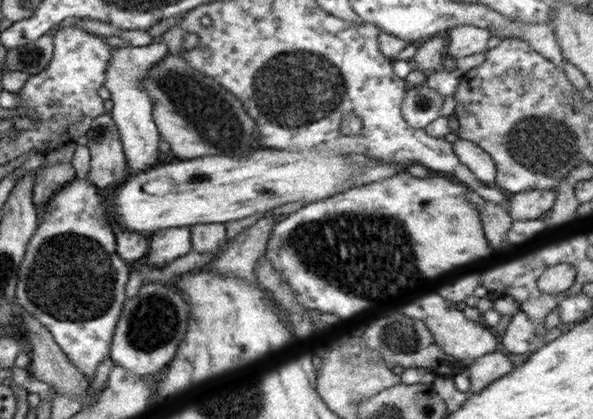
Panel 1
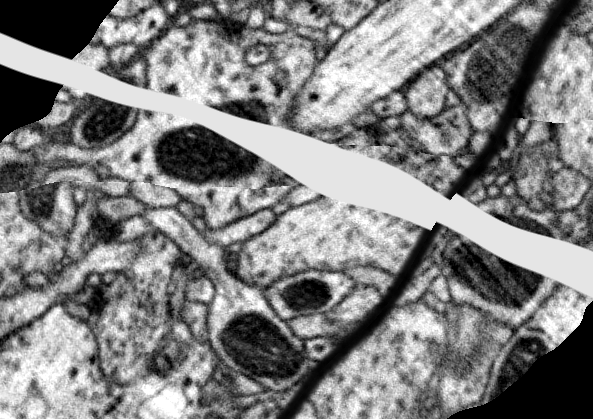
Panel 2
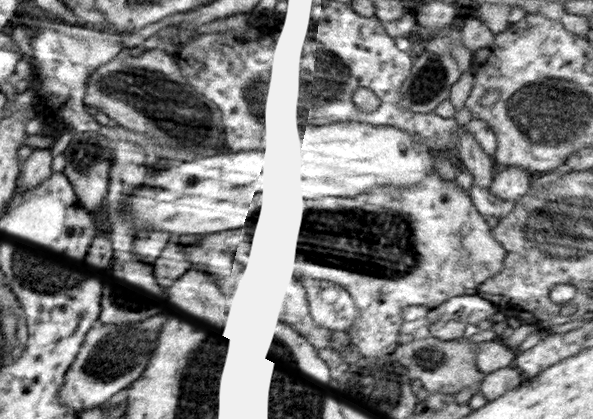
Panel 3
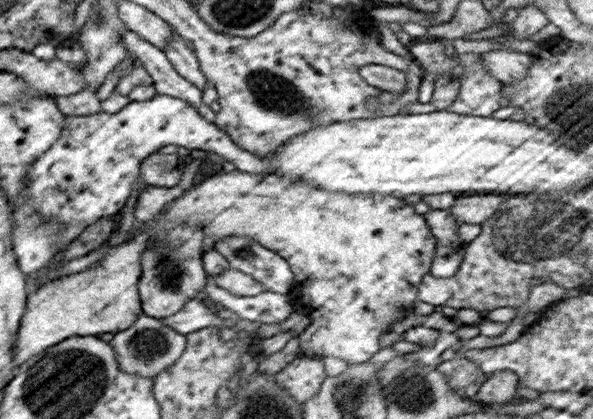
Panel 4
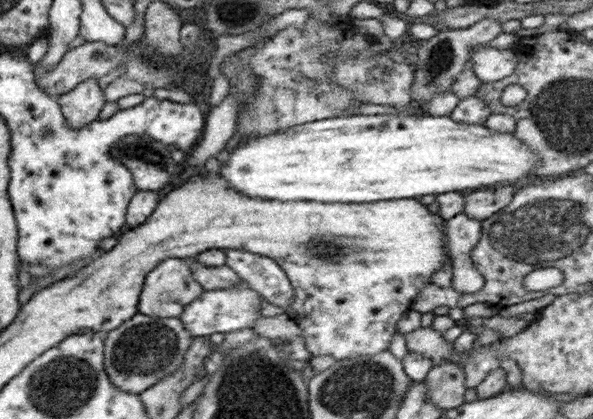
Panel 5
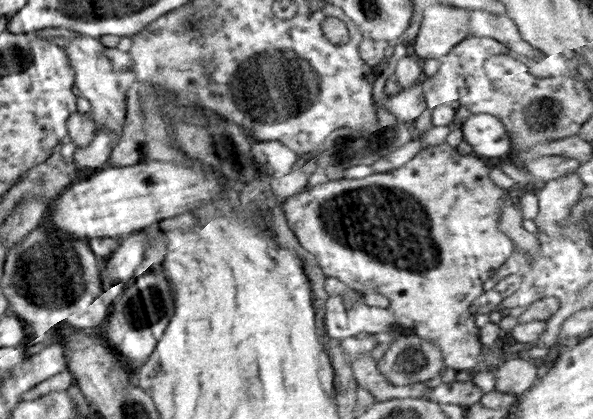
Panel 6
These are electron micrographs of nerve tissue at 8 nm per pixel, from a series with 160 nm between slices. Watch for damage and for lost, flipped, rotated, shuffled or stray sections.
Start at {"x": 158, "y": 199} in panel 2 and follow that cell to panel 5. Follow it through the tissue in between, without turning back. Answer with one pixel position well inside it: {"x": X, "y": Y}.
{"x": 162, "y": 26}

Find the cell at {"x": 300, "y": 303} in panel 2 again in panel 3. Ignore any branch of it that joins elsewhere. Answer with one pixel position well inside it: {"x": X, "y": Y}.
{"x": 329, "y": 305}

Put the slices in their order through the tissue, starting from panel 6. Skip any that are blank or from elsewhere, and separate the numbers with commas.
6, 1, 3, 5, 4, 2

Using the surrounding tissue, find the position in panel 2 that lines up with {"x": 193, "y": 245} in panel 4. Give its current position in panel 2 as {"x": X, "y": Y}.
{"x": 265, "y": 325}

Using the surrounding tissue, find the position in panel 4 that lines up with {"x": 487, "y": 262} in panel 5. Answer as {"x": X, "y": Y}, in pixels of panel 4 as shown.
{"x": 487, "y": 262}

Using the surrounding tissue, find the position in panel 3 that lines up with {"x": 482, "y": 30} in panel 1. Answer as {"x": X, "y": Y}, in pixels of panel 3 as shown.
{"x": 487, "y": 6}

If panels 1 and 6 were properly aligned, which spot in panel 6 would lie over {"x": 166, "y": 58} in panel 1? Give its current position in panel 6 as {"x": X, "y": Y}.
{"x": 148, "y": 57}

